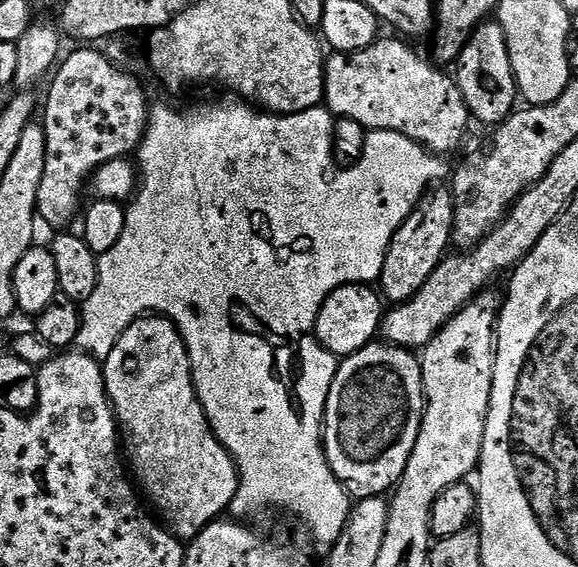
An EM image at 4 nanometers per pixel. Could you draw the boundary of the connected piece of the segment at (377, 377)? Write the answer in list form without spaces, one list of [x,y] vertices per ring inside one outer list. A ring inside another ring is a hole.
[[[375,340],[364,349],[343,357],[332,380],[326,413],[329,421],[338,425],[338,442],[347,460],[354,465],[354,478],[366,489],[365,493],[382,496],[393,491],[402,479],[408,456],[412,456],[412,448],[416,448],[426,415],[426,389],[419,355],[404,346],[391,346],[385,341]]]

